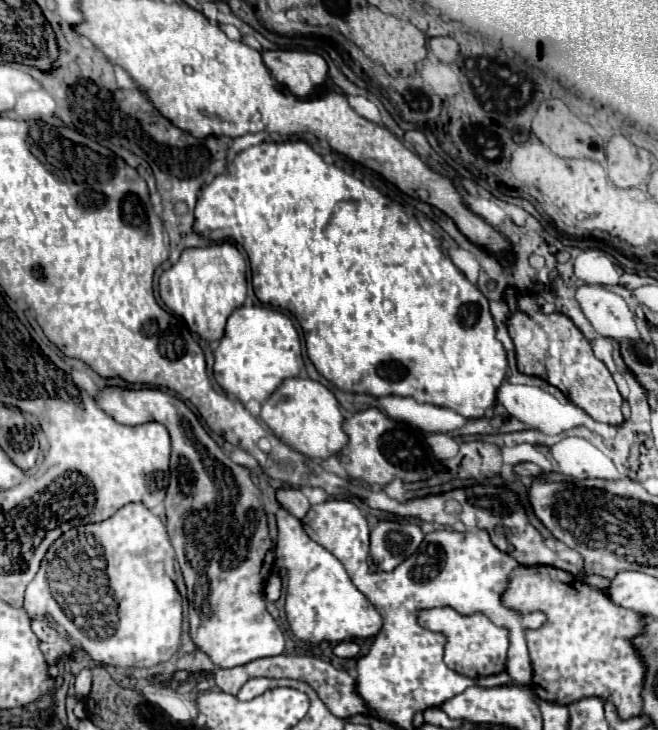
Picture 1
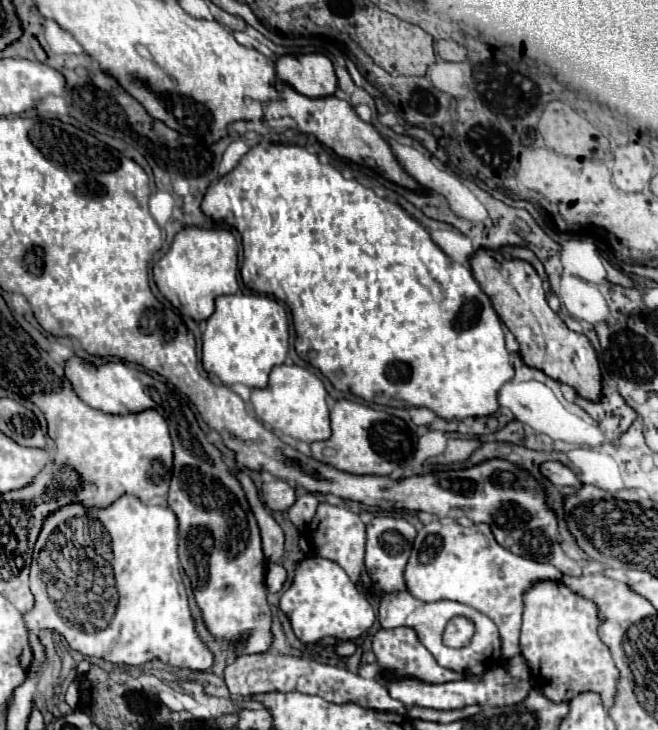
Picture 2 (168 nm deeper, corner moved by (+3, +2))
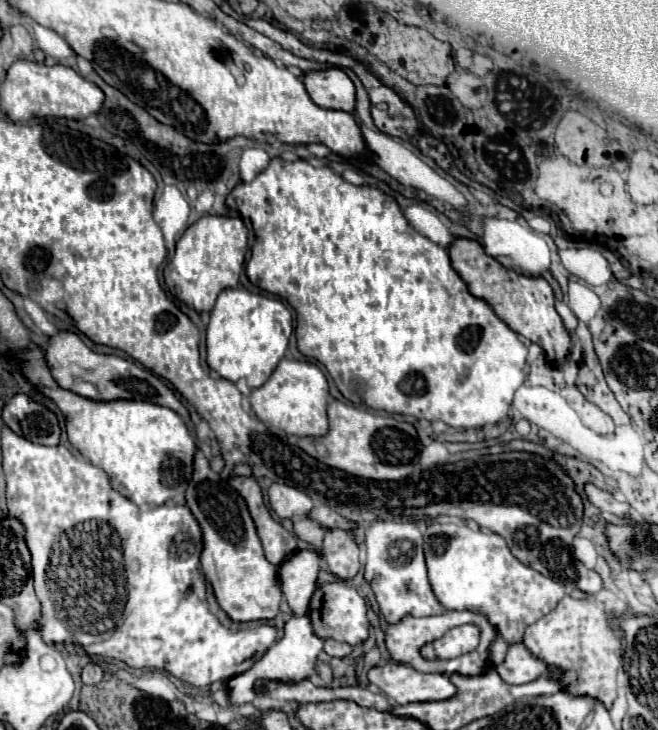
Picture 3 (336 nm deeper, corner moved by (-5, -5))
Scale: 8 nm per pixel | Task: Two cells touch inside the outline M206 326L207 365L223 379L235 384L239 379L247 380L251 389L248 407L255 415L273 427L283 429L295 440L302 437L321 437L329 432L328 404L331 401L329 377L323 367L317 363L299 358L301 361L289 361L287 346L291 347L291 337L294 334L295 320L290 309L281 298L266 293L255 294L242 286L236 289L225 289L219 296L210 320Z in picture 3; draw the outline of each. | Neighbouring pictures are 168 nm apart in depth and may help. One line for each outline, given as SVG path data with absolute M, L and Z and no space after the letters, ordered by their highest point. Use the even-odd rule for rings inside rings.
M242 286L236 289L225 289L219 296L213 310L210 311L210 320L206 326L207 365L223 379L235 384L239 379L247 380L247 386L252 390L271 378L279 361L286 358L287 346L291 347L291 337L294 334L295 320L290 309L281 298L266 293L255 294Z
M287 356L279 361L267 383L251 390L248 407L255 415L273 427L283 429L295 440L302 437L321 437L329 432L328 404L331 401L329 377L317 363L299 358L289 361Z

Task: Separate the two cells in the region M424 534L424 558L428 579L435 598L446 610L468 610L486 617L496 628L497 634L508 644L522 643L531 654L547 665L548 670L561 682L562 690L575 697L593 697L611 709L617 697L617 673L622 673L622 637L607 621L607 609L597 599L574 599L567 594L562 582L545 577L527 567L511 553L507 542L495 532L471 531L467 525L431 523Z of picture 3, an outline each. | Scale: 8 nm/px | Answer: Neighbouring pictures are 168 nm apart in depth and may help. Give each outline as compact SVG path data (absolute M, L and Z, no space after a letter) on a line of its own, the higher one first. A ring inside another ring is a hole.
M431 523L423 534L428 579L440 605L446 610L468 610L486 617L496 628L496 633L508 644L522 643L527 627L555 609L557 603L567 593L562 582L545 577L514 557L507 547L507 542L498 533L483 529L471 531L467 525L455 525L455 523Z
M566 593L555 609L527 627L525 647L534 657L547 665L548 670L554 674L554 678L561 682L562 690L575 697L593 697L593 699L601 701L606 709L611 709L620 690L620 686L617 688L617 673L621 675L623 671L622 654L624 650L621 638L611 627L611 623L607 621L607 609L601 601L574 599Z

